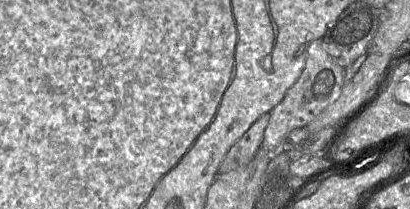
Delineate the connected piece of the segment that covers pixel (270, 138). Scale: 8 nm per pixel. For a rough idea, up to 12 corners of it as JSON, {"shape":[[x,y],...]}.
{"shape":[[323,48],[270,111],[259,148],[270,160],[286,135],[306,127],[338,97],[345,68]]}

